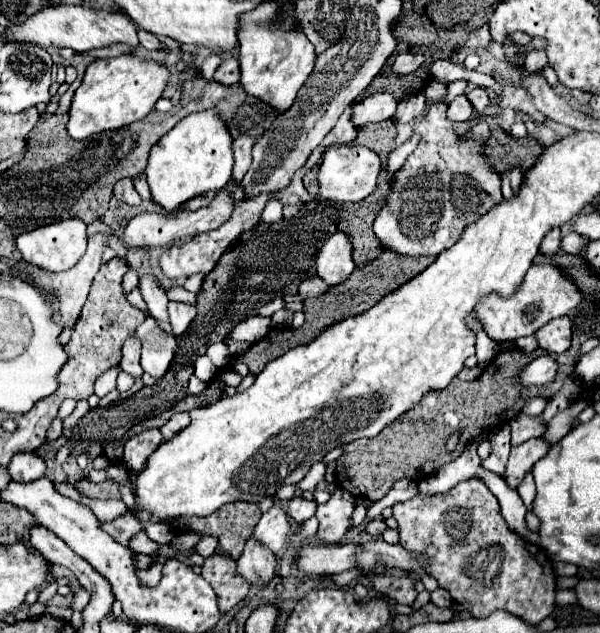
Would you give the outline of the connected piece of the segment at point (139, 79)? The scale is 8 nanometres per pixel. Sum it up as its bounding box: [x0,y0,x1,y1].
[67,55,169,139]

